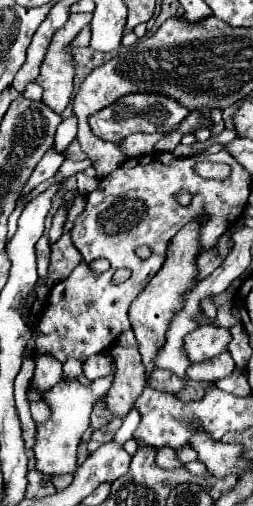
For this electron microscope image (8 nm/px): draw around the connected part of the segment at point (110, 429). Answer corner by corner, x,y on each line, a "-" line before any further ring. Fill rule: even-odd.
115,419
115,421
111,421
105,429
93,431
93,435
91,435
91,439
89,439
89,445
87,445
87,453
91,455
91,453
93,453
97,447
101,447
103,443
113,441
113,437
115,437
115,433
117,433
119,427
121,427
121,419

